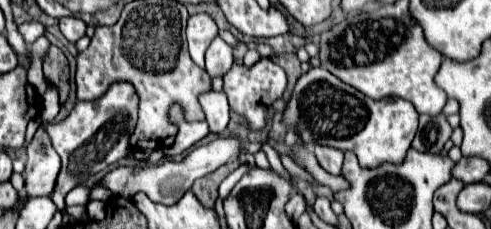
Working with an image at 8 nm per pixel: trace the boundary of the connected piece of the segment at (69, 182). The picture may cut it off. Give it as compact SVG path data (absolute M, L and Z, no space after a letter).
M116 81L112 83L112 87L108 87L108 91L100 99L78 101L74 111L64 121L42 125L54 145L54 151L62 159L58 183L54 193L50 195L60 213L66 211L64 197L72 187L76 187L82 179L102 171L104 167L110 167L112 163L120 161L130 153L130 137L134 133L136 121L138 121L138 93L132 83Z

